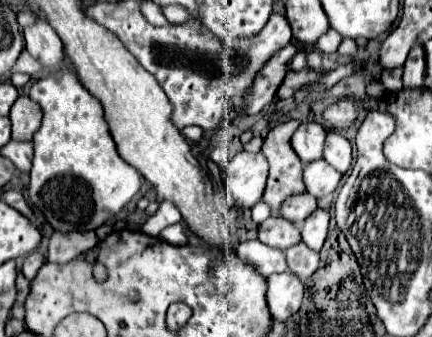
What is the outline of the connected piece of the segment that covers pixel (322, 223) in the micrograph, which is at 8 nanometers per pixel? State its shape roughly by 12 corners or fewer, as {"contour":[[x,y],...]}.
{"contour":[[315,210],[303,224],[303,242],[319,252],[329,212]]}

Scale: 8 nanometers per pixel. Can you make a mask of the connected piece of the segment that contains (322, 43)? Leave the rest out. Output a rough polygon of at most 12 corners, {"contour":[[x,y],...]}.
{"contour":[[327,30],[319,40],[317,48],[323,54],[337,52],[341,34]]}

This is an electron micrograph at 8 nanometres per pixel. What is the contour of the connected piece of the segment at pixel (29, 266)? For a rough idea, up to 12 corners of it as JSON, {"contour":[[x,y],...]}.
{"contour":[[31,252],[23,262],[23,274],[33,280],[45,258]]}

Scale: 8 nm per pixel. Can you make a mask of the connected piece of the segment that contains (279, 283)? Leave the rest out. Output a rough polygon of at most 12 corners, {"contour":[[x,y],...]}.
{"contour":[[291,274],[267,278],[267,306],[275,320],[293,316],[303,282]]}

